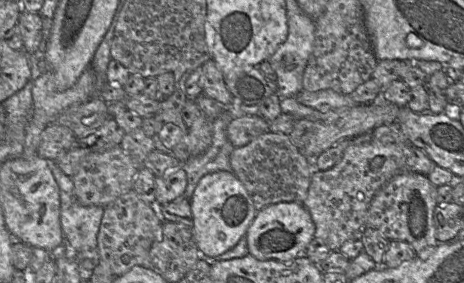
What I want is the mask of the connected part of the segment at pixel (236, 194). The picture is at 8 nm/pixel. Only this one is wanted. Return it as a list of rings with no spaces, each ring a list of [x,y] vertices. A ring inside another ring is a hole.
[[[229,171],[204,175],[191,198],[193,230],[197,247],[208,257],[216,257],[233,248],[245,237],[257,214],[253,201],[242,182]]]

